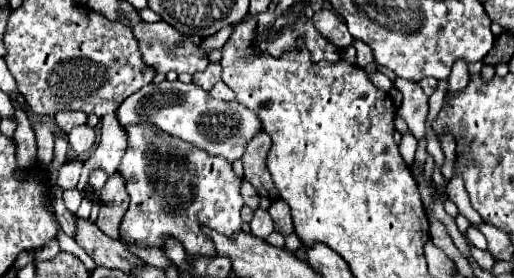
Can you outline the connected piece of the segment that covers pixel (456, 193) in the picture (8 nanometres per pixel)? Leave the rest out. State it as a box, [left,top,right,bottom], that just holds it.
[446,174,484,226]

